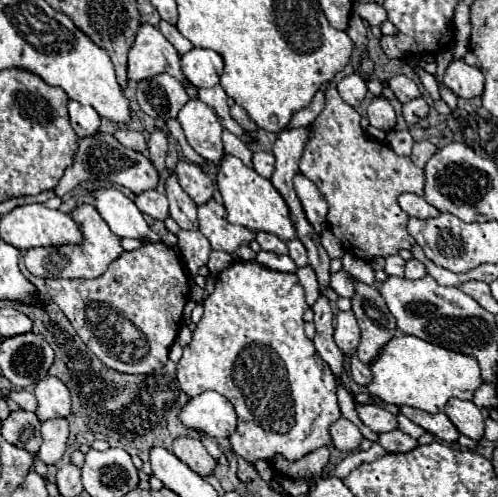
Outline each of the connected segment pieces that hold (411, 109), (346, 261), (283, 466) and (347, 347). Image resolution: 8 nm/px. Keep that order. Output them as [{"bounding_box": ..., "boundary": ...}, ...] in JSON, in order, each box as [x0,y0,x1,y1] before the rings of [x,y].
[{"bounding_box":[402,97,430,125],"boundary":[[[416,97],[416,99],[402,105],[402,115],[408,125],[414,125],[414,123],[418,123],[418,119],[428,115],[428,109],[430,109],[428,103],[422,97]]]},{"bounding_box":[342,253,376,285],"boundary":[[[344,253],[344,257],[342,257],[342,269],[348,275],[352,275],[354,279],[362,281],[362,283],[368,283],[368,285],[374,285],[376,283],[374,281],[374,271],[372,271],[370,263],[354,257],[352,253]]]},{"bounding_box":[272,447,328,479],"boundary":[[[320,447],[308,455],[304,455],[300,461],[284,461],[284,457],[274,457],[272,467],[290,479],[310,479],[314,473],[320,473],[328,465],[328,447]]]},{"bounding_box":[334,311,360,355],"boundary":[[[352,311],[338,313],[336,327],[334,327],[334,341],[346,355],[356,351],[356,347],[360,343],[360,327],[358,327]]]}]

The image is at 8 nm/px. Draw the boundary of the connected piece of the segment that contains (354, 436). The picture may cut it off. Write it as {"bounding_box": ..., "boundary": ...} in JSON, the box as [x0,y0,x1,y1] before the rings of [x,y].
{"bounding_box":[330,417,362,451],"boundary":[[[340,417],[332,429],[330,429],[330,435],[332,435],[332,443],[336,449],[340,451],[356,451],[360,447],[360,441],[362,441],[362,433],[360,429],[348,421],[346,417]]]}

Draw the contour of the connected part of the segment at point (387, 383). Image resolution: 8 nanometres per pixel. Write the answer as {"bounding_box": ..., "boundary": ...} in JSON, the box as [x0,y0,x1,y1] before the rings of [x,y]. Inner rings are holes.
{"bounding_box":[366,335,482,413],"boundary":[[[414,335],[392,337],[368,367],[372,371],[372,381],[366,385],[370,395],[382,399],[384,403],[408,405],[428,413],[442,411],[450,397],[470,401],[474,391],[482,385],[480,367],[476,365],[474,357],[448,351]]]}

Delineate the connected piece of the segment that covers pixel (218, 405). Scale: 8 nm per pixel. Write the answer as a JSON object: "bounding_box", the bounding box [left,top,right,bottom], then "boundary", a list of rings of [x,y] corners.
{"bounding_box":[178,391,236,439],"boundary":[[[204,391],[192,397],[182,407],[178,419],[186,429],[202,431],[214,439],[230,437],[236,429],[236,411],[232,403],[216,391]]]}

